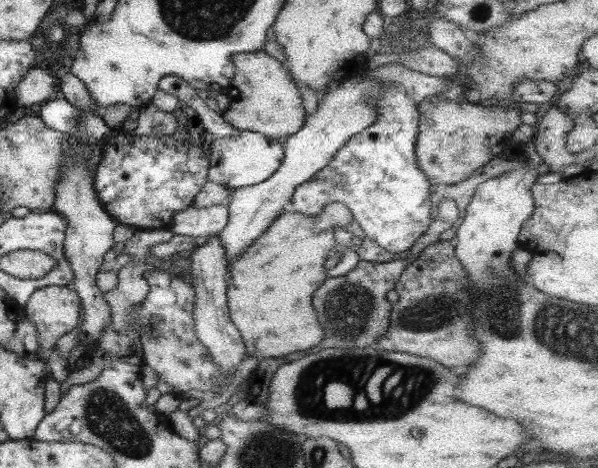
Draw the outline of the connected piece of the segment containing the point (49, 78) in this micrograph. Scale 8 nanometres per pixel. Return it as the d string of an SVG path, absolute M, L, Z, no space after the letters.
M34 65L16 85L16 104L24 107L47 101L53 97L56 84L57 77Z

